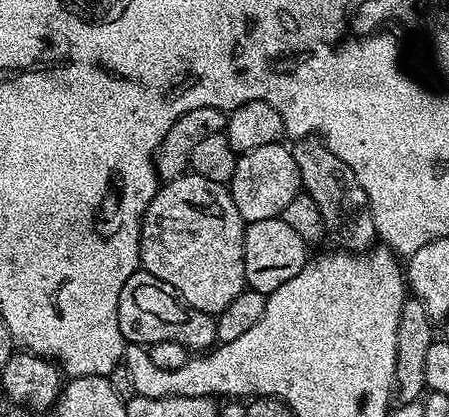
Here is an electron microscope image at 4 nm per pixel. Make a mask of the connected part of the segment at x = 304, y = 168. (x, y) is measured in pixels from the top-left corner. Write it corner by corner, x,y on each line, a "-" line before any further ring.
303,139
294,146
293,152
297,171
301,175
302,192
308,193
317,203
317,211
321,211
321,219
325,223
327,233
340,241
347,251
366,251
376,244
377,234
373,223
373,211
369,207
369,195
365,195
365,187
357,183
357,175
329,147
318,139

